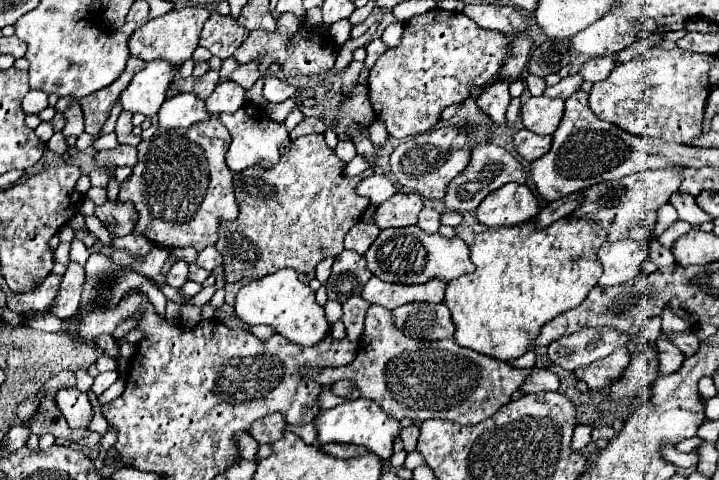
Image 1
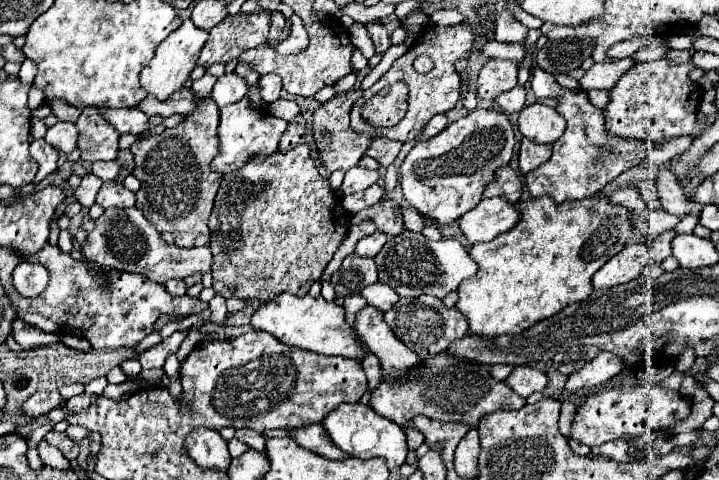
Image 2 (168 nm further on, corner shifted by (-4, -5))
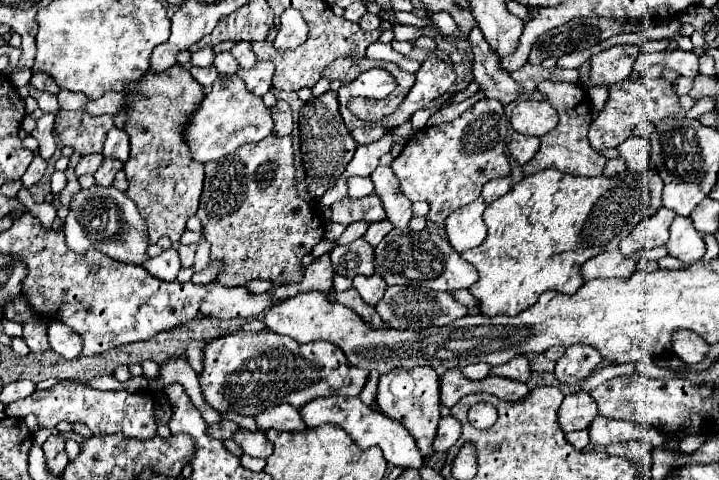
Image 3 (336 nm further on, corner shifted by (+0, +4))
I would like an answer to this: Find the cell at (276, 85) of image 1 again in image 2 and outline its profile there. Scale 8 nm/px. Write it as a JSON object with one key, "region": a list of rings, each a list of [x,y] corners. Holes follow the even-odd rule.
{"region":[[[267,74],[259,80],[259,86],[261,86],[261,98],[265,102],[275,102],[281,98],[281,76],[277,74]]]}

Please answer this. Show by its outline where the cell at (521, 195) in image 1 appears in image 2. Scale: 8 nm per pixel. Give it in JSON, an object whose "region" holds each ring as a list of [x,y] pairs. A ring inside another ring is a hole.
{"region":[[[487,198],[459,218],[459,228],[467,236],[467,240],[475,244],[475,242],[487,242],[503,232],[509,232],[511,228],[517,226],[517,222],[519,222],[519,202],[511,204],[511,202],[505,202],[505,198]]]}

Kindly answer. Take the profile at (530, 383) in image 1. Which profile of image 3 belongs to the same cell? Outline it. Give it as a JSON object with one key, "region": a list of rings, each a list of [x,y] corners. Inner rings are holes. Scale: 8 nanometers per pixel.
{"region":[[[521,355],[521,357],[513,357],[513,361],[507,361],[499,367],[491,367],[489,375],[495,375],[495,377],[507,377],[507,379],[515,379],[515,381],[527,381],[529,375],[531,375],[531,367],[529,367],[529,361]]]}

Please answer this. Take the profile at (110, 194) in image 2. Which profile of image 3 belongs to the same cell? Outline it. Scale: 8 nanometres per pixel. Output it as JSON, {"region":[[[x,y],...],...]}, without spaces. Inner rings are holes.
{"region":[[[105,157],[103,159],[103,165],[99,167],[99,171],[95,173],[95,183],[101,185],[101,187],[109,187],[117,175],[117,171],[123,169],[123,163],[119,159],[111,159],[111,157]]]}

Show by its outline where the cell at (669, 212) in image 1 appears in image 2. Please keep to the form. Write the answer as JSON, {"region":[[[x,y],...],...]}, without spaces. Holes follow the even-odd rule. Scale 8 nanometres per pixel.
{"region":[[[665,230],[659,234],[653,242],[649,242],[649,252],[651,252],[651,262],[661,262],[667,256],[671,256],[671,240],[675,238],[673,230]]]}

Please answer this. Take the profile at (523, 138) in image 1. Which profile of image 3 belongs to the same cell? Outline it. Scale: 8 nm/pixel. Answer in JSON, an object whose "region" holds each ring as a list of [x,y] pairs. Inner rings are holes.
{"region":[[[513,133],[509,137],[507,149],[511,153],[511,157],[519,163],[525,165],[529,159],[535,157],[535,153],[539,151],[539,137],[525,137],[521,133]]]}

